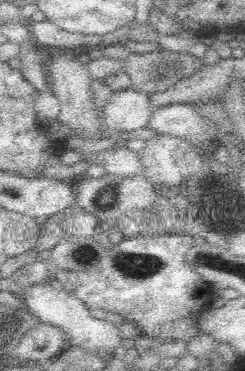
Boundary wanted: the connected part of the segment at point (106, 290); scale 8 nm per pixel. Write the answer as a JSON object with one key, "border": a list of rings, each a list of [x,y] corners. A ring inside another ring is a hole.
{"border":[[[160,233],[158,235],[134,234],[124,236],[118,244],[109,246],[110,254],[100,260],[99,264],[90,270],[58,269],[55,279],[63,288],[78,294],[78,298],[86,304],[87,308],[94,310],[122,310],[126,318],[134,318],[138,326],[142,326],[144,336],[156,336],[172,319],[194,317],[211,302],[214,296],[208,283],[200,278],[195,271],[192,272],[190,282],[190,265],[185,261],[188,250],[194,246],[196,239],[190,235]]]}

